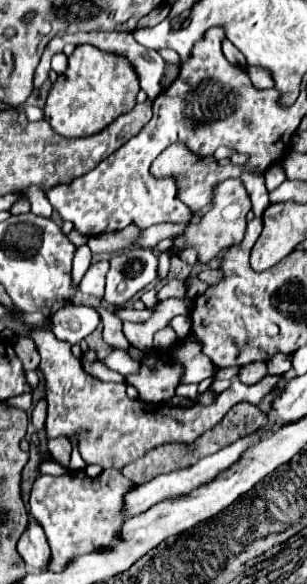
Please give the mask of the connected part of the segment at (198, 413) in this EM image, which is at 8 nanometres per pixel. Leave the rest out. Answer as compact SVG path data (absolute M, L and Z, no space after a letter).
M21 313L21 317L19 317L19 323L29 327L27 337L35 343L35 347L39 347L39 355L41 355L39 373L45 379L45 401L47 401L47 425L45 425L45 431L47 431L49 439L55 439L55 437L71 439L71 435L75 435L75 433L83 435L83 437L77 437L75 447L79 449L79 453L81 453L81 457L83 457L83 461L87 465L95 463L95 465L101 465L103 469L121 469L121 467L129 465L131 461L143 457L153 447L159 447L159 445L165 445L165 443L175 443L175 441L193 443L199 435L203 435L205 431L215 427L233 405L237 405L241 401L257 405L267 393L273 391L273 387L279 381L279 377L275 377L275 375L267 375L267 377L263 377L259 383L255 383L251 387L243 385L241 381L233 381L209 405L197 403L193 407L169 407L169 405L149 405L149 403L143 403L143 401L131 401L127 397L127 393L125 393L123 383L103 383L103 381L91 377L89 373L85 373L81 363L79 363L79 359L73 357L71 345L65 343L65 341L55 339L51 329L45 325L45 321L47 319L41 313Z

